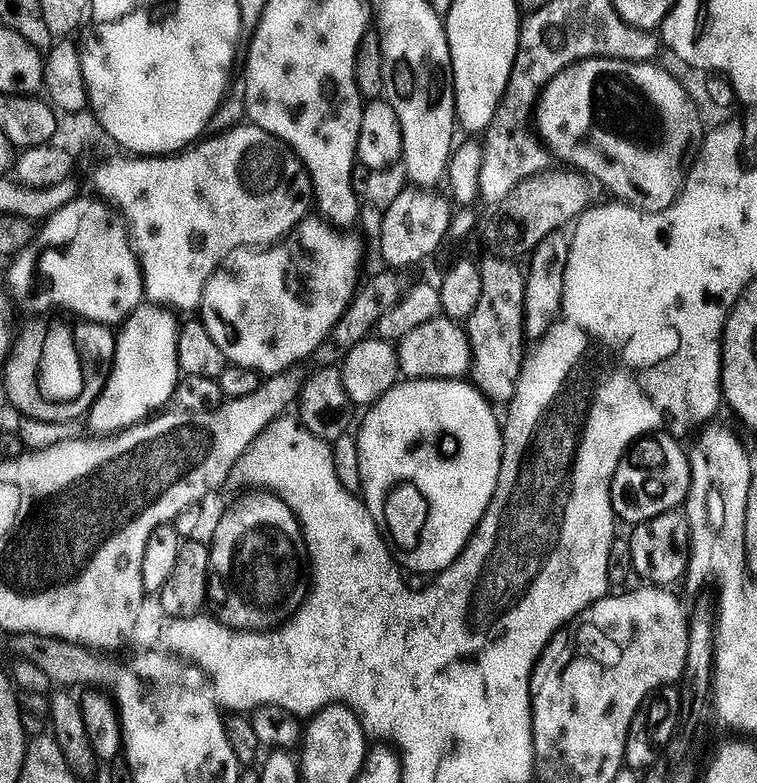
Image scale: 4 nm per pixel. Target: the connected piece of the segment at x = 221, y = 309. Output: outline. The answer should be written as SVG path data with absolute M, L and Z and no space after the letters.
M281 242L267 250L241 250L235 253L232 262L232 268L217 267L204 288L202 323L210 330L210 338L218 342L229 365L236 367L237 364L264 376L284 372L299 360L314 355L335 333L336 325L354 299L357 281L348 276L348 264L344 264L344 276L340 276L340 280L332 280L332 284L312 284L312 268L308 268L308 262L302 259L302 250L295 243Z

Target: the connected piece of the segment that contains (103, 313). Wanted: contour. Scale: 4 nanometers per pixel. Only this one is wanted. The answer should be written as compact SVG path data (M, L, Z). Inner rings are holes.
M99 198L91 199L72 200L62 210L48 217L43 227L37 231L32 245L19 252L11 261L12 269L8 272L8 284L12 288L31 289L36 277L34 266L40 264L40 272L44 272L44 280L52 280L52 284L48 284L48 288L42 294L44 309L65 308L66 311L73 312L76 318L89 324L120 326L145 299L144 277L132 246L129 229L123 219L105 201Z

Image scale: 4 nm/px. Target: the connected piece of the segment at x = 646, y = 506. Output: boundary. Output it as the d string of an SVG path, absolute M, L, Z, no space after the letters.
M653 434L637 440L629 448L624 460L618 466L612 483L612 509L616 511L617 521L637 526L668 511L679 509L688 499L688 491L692 485L692 461L686 448L679 444L672 434Z

